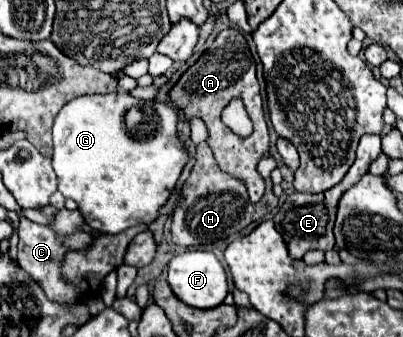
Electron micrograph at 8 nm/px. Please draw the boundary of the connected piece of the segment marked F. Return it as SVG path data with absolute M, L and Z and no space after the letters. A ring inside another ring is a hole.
M188 250L174 256L168 264L168 282L174 294L192 308L216 308L228 294L228 278L220 260L212 252L204 250Z

